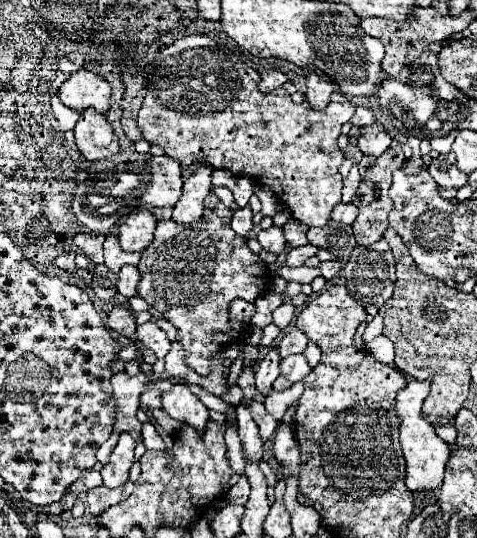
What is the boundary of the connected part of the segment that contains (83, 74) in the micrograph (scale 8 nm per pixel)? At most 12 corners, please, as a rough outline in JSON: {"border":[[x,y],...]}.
{"border":[[86,68],[60,88],[72,110],[110,108],[110,84]]}

